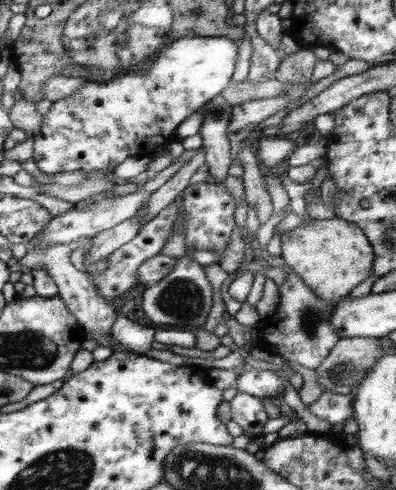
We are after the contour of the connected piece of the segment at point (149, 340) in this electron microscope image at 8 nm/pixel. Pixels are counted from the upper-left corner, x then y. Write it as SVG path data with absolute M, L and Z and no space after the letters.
M119 313L111 329L114 340L130 352L144 355L153 348L155 329L140 325L122 313Z

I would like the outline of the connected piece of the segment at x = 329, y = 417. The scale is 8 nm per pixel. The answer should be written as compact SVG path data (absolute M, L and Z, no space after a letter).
M324 389L318 400L306 406L306 410L318 418L327 421L332 426L344 425L355 417L355 410L352 410L352 396L350 396L350 393L342 395Z

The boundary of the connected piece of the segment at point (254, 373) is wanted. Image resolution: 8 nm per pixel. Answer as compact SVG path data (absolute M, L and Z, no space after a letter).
M251 369L244 371L236 380L235 388L261 399L277 396L278 390L284 394L284 382L272 371Z

